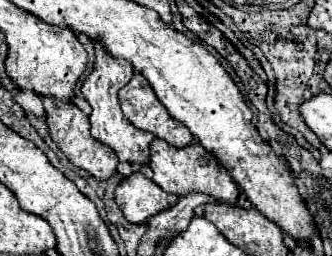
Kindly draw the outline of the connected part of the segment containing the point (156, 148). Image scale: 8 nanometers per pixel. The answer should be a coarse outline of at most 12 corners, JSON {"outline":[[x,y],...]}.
{"outline":[[198,141],[150,145],[166,193],[202,191],[234,205],[238,187]]}

